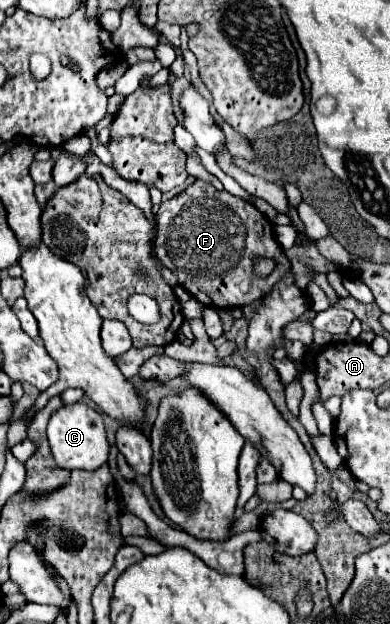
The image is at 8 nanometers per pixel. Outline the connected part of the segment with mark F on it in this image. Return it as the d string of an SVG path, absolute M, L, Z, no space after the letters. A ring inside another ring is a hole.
M195 181L177 197L161 203L157 211L157 239L155 253L159 261L177 275L179 285L199 303L207 307L245 307L261 299L265 291L281 277L281 271L289 271L291 263L283 255L275 241L271 221L253 205L237 199L227 191L217 191L213 185ZM239 241L243 249L239 253ZM253 257L269 257L279 261L277 269L267 277L253 273Z

